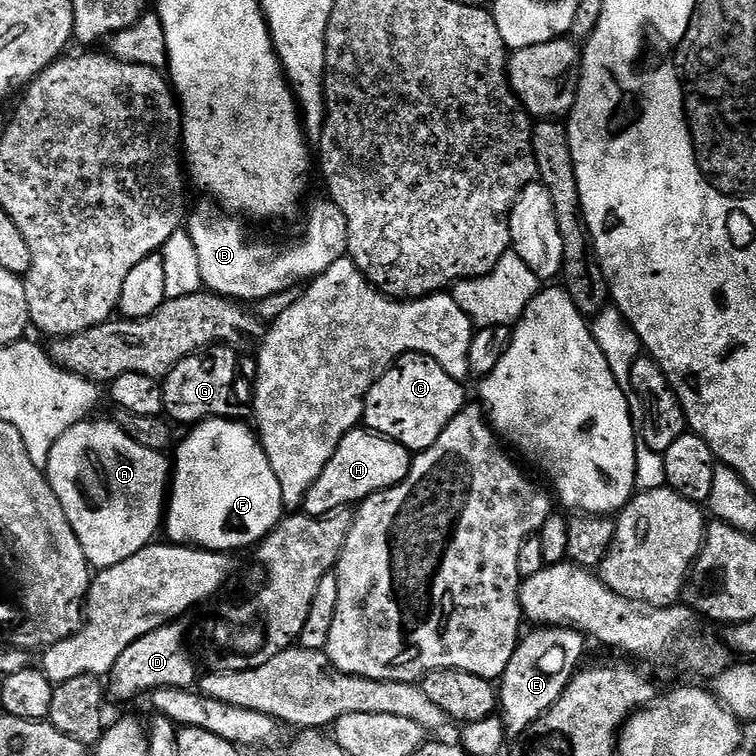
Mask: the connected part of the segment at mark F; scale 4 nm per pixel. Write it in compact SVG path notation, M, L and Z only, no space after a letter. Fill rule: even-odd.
M201 420L181 444L179 441L175 445L176 460L174 456L170 495L166 500L166 532L168 528L167 539L171 543L236 554L239 548L255 549L284 519L282 486L278 486L274 466L270 466L259 435L249 425L248 428L240 420Z

